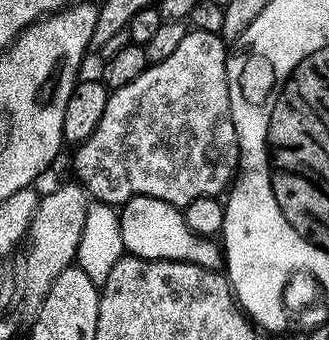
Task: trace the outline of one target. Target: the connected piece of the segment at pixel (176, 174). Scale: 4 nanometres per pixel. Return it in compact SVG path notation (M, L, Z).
M192 28L167 59L148 64L143 73L110 94L96 129L73 149L75 177L94 200L119 207L131 197L147 196L184 207L202 196L218 198L232 184L239 167L239 140L229 103L229 49L215 33Z

